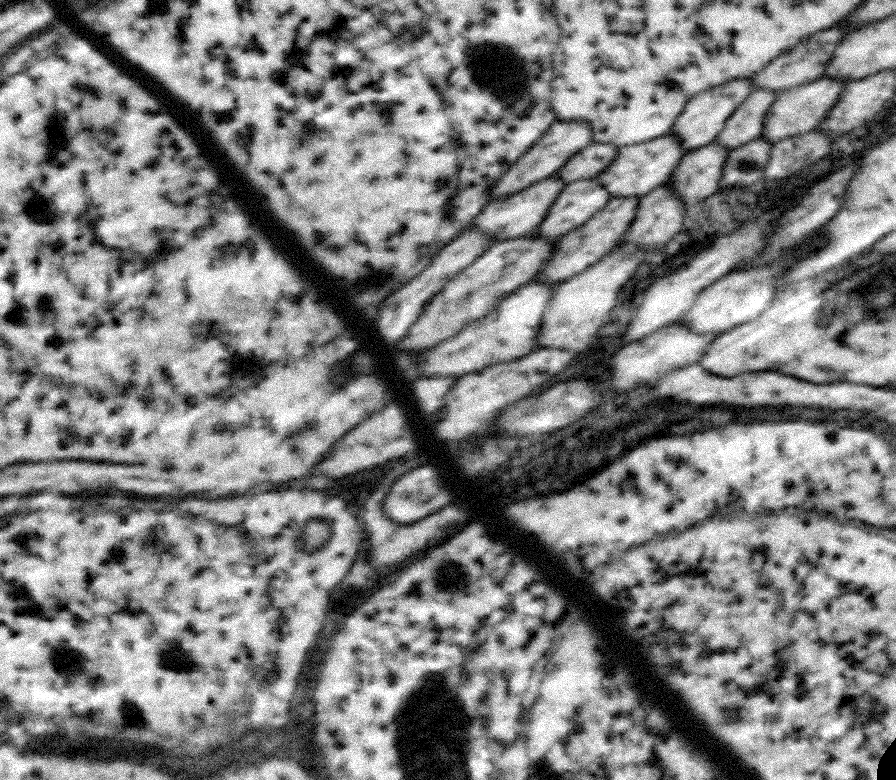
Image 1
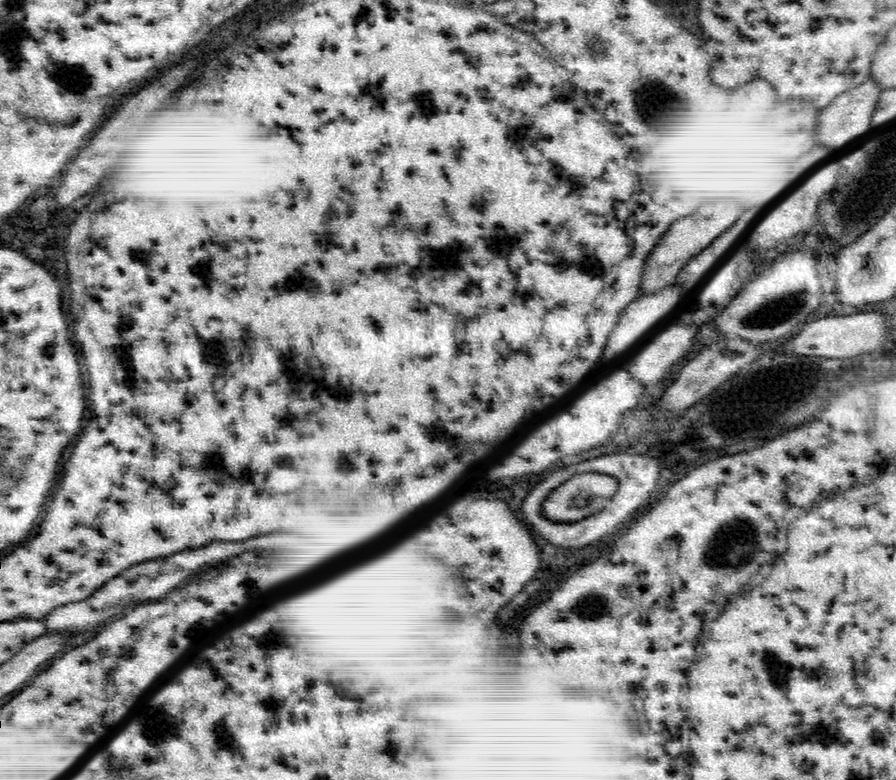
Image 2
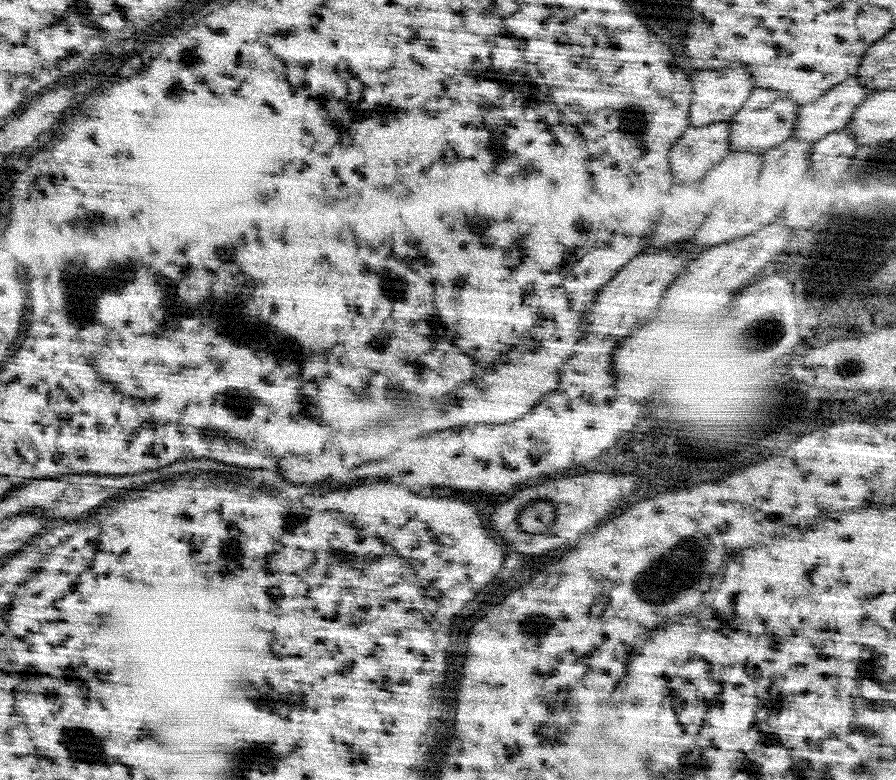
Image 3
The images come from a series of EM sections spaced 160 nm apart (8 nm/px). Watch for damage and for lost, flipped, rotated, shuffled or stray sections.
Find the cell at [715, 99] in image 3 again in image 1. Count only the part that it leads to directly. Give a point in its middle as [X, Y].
[565, 139]

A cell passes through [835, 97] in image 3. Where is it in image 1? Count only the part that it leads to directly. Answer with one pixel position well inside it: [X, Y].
[640, 168]

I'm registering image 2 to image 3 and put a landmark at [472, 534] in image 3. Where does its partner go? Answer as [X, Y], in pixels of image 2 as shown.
[516, 521]

